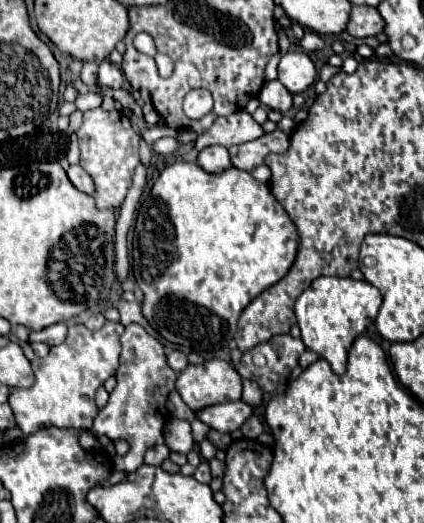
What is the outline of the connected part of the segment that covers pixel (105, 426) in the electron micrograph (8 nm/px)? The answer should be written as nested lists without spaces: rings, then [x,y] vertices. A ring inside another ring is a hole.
[[[128,324],[122,338],[122,354],[120,354],[120,368],[116,372],[116,388],[110,394],[108,404],[98,412],[90,432],[100,438],[108,436],[110,440],[126,440],[130,450],[126,456],[113,459],[117,471],[134,472],[144,462],[144,452],[154,446],[162,444],[162,428],[166,422],[166,398],[168,392],[174,388],[176,372],[166,364],[164,346],[152,338],[142,326]],[[164,408],[164,414],[162,414]]]

